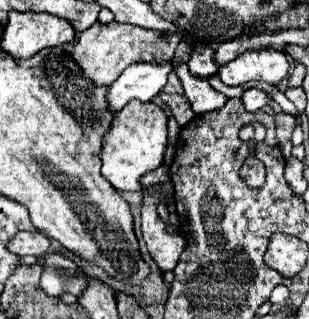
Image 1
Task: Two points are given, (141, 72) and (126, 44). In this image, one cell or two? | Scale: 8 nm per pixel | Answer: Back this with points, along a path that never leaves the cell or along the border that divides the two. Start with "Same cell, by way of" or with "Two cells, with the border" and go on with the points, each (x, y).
Two cells, with the border (107, 88), (130, 65), (136, 63), (149, 63), (155, 66), (162, 66), (166, 63), (171, 63)

